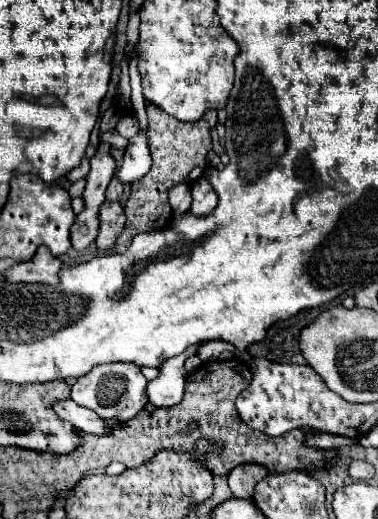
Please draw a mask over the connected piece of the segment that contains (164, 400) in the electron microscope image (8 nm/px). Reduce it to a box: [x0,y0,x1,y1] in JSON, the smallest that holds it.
[147,347,195,407]

